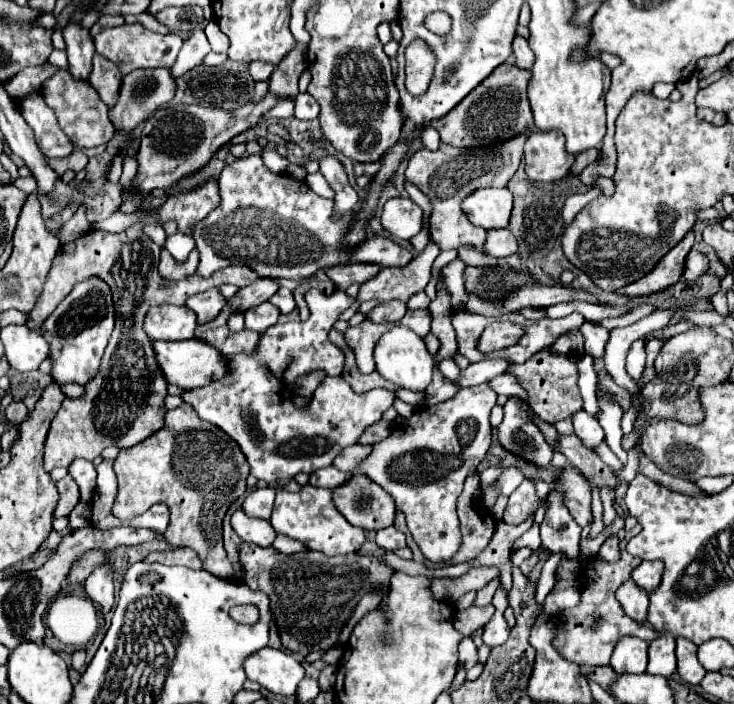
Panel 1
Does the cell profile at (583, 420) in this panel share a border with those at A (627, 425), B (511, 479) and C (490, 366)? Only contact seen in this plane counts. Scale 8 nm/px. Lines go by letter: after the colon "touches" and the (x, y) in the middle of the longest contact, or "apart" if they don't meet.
A: apart
B: apart
C: apart

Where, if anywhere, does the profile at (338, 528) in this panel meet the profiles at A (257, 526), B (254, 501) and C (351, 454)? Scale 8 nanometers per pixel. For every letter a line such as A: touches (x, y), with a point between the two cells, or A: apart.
A: touches (272, 527)
B: touches (273, 503)
C: apart

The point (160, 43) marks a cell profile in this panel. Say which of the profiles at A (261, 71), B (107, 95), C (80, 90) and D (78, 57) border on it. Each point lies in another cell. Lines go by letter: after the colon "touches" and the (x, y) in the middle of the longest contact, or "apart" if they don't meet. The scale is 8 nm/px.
A: apart
B: touches (111, 61)
C: apart
D: touches (94, 45)

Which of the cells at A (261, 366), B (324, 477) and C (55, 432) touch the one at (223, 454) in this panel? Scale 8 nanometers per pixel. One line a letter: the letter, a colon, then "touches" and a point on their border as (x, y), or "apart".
A: touches (223, 431)
B: apart
C: touches (147, 436)

